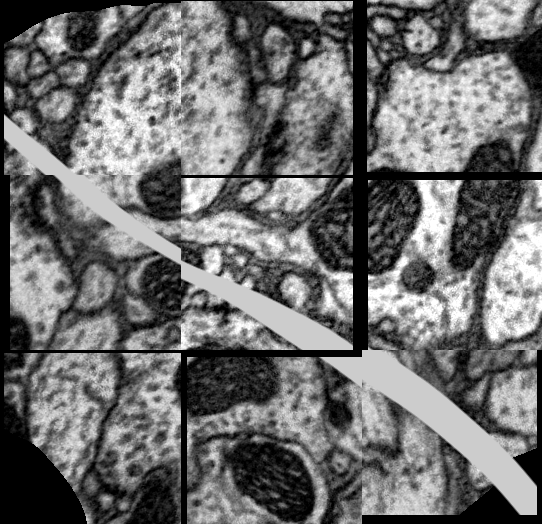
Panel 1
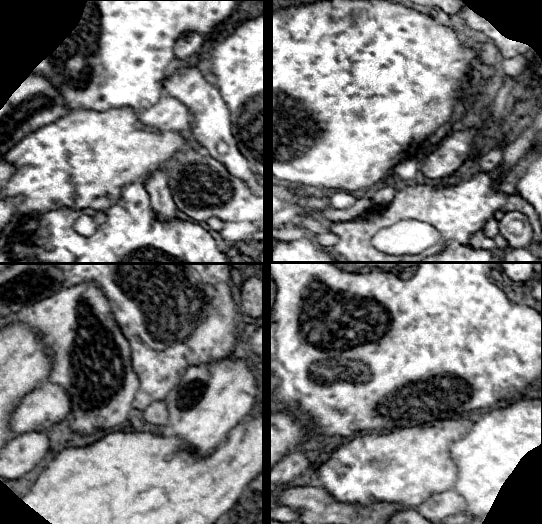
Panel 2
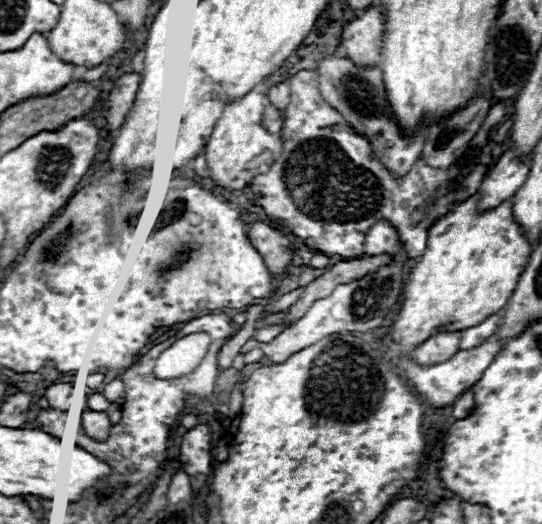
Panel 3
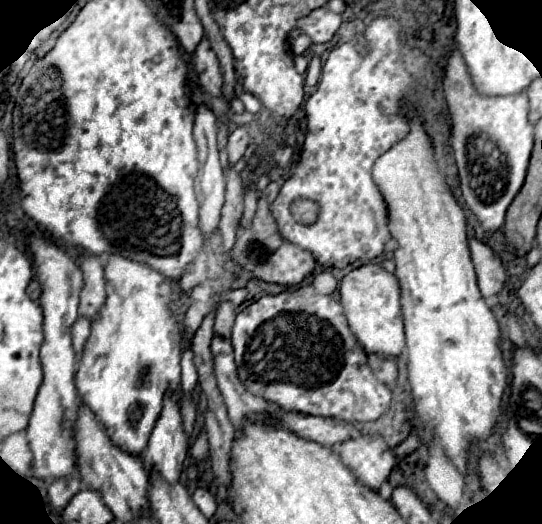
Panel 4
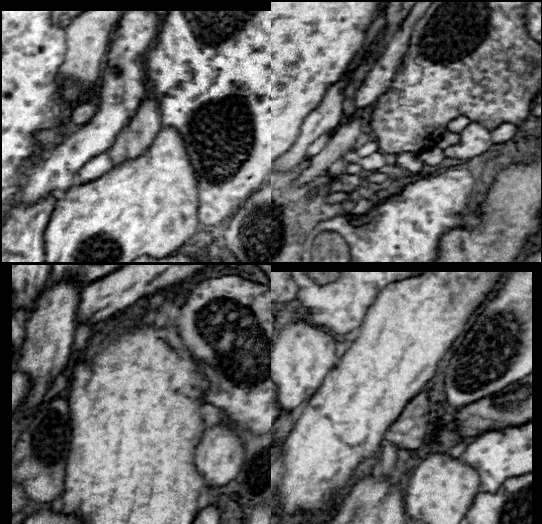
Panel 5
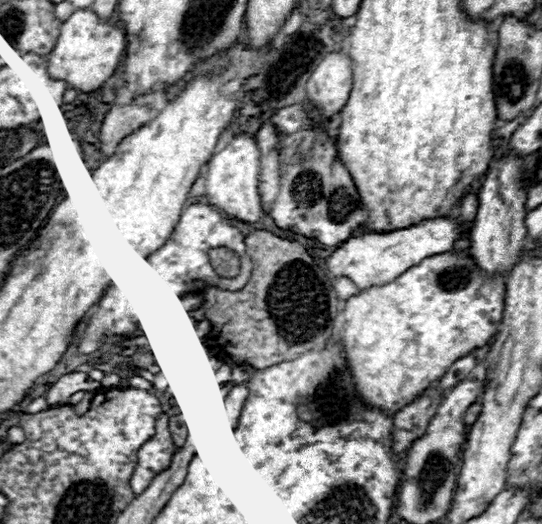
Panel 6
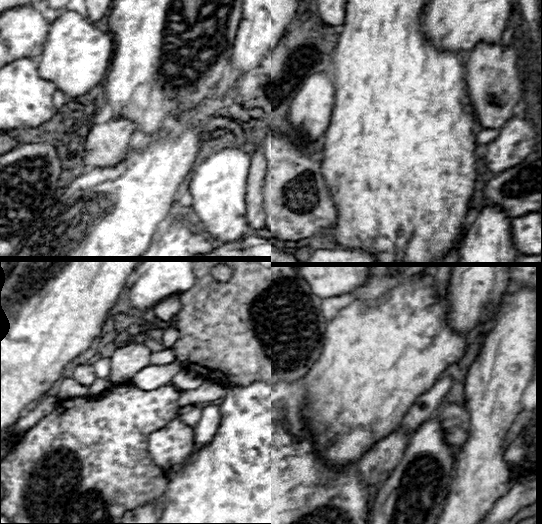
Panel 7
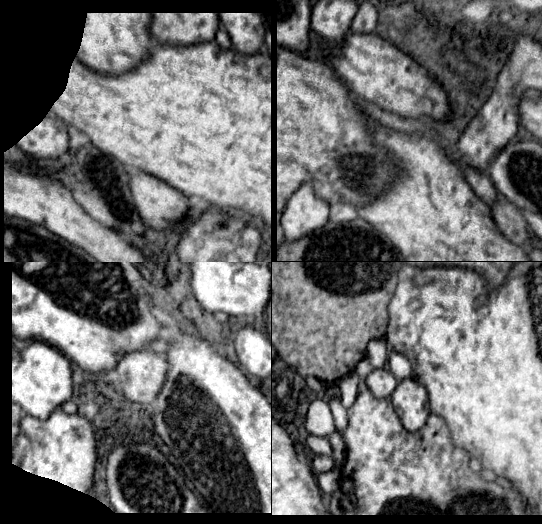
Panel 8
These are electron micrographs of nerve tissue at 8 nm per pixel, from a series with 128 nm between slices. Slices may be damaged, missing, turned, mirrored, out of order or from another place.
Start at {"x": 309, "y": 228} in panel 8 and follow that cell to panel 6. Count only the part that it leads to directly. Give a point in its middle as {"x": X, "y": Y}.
{"x": 369, "y": 260}

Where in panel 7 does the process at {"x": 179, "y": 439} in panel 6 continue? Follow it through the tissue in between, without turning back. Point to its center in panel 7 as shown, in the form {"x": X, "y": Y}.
{"x": 190, "y": 415}

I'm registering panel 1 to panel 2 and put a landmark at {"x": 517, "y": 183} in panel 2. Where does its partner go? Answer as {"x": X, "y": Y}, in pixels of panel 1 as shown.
{"x": 340, "y": 5}

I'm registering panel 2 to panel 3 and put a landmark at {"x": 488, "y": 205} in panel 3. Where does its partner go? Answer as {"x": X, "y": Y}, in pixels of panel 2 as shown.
{"x": 53, "y": 189}

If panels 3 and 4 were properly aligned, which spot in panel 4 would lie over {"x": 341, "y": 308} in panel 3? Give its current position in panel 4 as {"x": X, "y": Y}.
{"x": 198, "y": 272}

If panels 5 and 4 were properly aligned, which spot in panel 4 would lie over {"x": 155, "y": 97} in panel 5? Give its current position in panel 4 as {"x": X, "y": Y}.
{"x": 63, "y": 226}

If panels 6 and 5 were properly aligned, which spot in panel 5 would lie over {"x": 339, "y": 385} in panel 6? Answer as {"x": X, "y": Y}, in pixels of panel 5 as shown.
{"x": 220, "y": 141}

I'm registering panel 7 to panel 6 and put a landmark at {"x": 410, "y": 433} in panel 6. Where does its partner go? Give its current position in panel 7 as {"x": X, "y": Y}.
{"x": 392, "y": 444}

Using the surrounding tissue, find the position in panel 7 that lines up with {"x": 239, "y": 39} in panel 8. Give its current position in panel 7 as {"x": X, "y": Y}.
{"x": 483, "y": 154}

